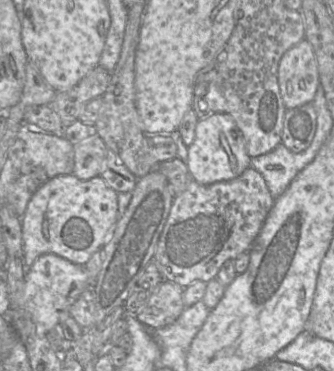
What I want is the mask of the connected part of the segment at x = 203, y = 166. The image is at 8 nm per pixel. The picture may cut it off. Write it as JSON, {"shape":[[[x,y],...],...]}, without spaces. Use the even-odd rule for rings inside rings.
{"shape":[[[214,113],[199,119],[195,129],[194,141],[188,146],[186,164],[191,178],[203,185],[234,179],[251,166],[251,157],[246,151],[242,132],[230,114]],[[221,133],[224,133],[228,138],[230,153],[221,145],[219,138]]]}

